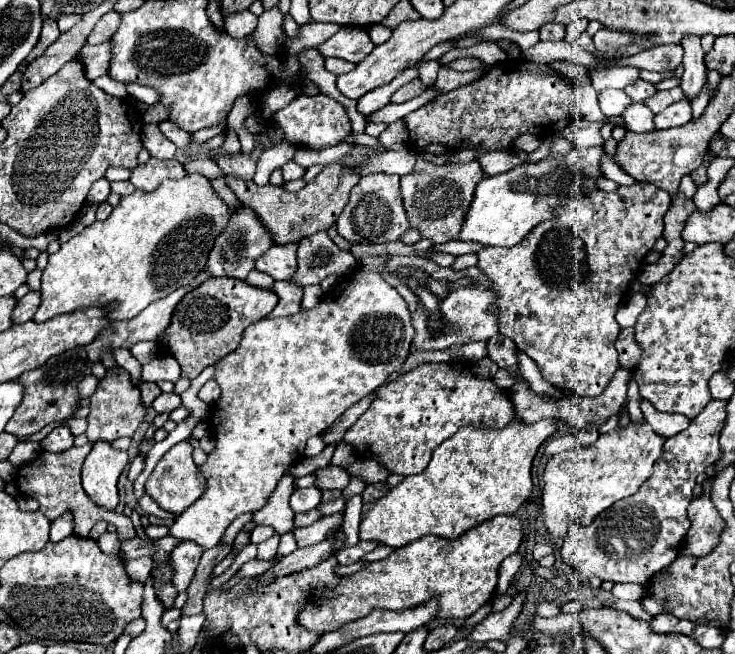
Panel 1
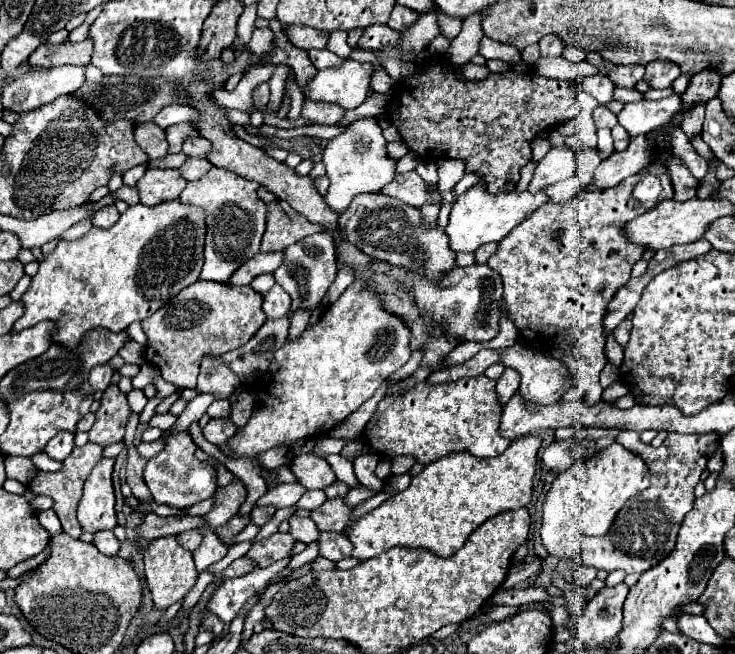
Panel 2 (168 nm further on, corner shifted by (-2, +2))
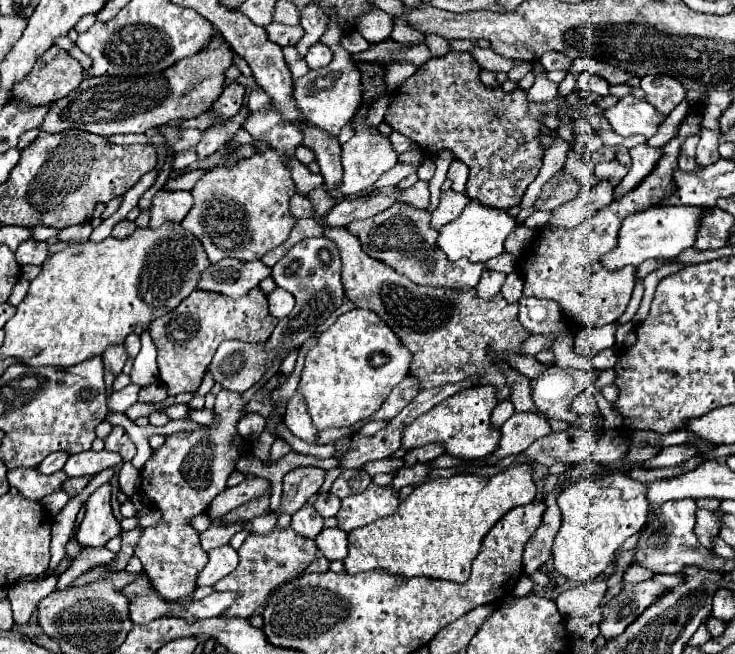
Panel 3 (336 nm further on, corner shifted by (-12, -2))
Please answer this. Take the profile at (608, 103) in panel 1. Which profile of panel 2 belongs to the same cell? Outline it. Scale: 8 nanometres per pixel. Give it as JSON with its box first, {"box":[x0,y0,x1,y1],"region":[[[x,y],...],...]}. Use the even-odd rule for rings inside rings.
{"box":[576,74,614,104],"region":[[[594,74],[594,76],[584,76],[576,80],[578,84],[584,86],[584,90],[588,94],[592,94],[600,104],[606,104],[612,100],[612,92],[614,92],[614,84],[602,76],[602,74]]]}

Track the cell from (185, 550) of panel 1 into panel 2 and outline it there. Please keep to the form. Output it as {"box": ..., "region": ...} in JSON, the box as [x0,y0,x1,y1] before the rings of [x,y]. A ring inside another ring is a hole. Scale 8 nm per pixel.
{"box":[178,530,202,552],"region":[[[188,530],[188,532],[178,534],[178,542],[180,542],[186,550],[194,552],[194,550],[200,546],[200,542],[202,542],[202,534],[200,534],[198,530]]]}

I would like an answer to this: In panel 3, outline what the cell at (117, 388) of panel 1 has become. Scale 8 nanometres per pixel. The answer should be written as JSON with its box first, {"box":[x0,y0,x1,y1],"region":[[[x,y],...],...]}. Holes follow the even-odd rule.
{"box":[104,426,136,460],"region":[[[114,426],[112,432],[104,438],[104,444],[108,452],[118,452],[124,460],[132,460],[136,454],[136,446],[122,426]]]}

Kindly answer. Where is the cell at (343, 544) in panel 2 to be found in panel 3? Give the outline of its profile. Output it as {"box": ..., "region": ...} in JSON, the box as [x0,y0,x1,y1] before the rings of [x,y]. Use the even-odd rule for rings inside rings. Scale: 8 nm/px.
{"box":[316,528,348,562],"region":[[[324,528],[316,538],[316,546],[330,562],[344,560],[348,556],[348,534],[340,528]]]}

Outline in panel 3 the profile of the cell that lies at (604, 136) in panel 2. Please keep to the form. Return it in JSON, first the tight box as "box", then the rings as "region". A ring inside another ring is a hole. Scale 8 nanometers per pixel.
{"box":[596,158,628,180],"region":[[[616,158],[604,164],[596,164],[596,176],[598,178],[612,178],[612,180],[622,180],[622,176],[628,172],[624,164],[620,164]]]}

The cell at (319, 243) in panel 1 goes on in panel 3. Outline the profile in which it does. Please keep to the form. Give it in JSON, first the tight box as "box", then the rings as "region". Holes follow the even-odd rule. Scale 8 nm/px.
{"box":[266,236,344,370],"region":[[[326,236],[308,238],[296,244],[274,268],[274,282],[288,290],[296,298],[296,308],[282,320],[278,320],[272,336],[266,340],[266,370],[272,368],[276,358],[290,348],[302,346],[316,328],[342,304],[344,286],[340,280],[340,254],[338,248]]]}

